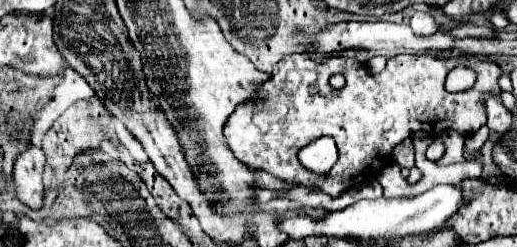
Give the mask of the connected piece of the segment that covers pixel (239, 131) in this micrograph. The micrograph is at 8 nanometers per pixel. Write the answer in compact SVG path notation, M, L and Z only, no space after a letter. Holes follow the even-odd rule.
M287 55L277 63L277 69L273 71L271 79L259 87L257 103L253 105L241 105L237 111L229 117L229 123L225 125L225 139L233 153L237 153L237 159L241 159L245 165L253 169L267 171L287 183L299 183L305 187L319 187L331 197L339 197L347 189L361 185L369 179L375 179L381 169L389 163L393 163L393 149L403 139L411 137L413 133L421 131L425 135L441 135L445 131L457 131L463 137L471 137L479 127L487 123L485 115L485 95L501 95L499 89L499 77L501 67L495 61L481 61L475 57L431 57L431 55L397 55L387 61L385 71L373 75L369 73L363 63L349 59L349 57L329 57L323 63L317 63L309 59L307 55ZM455 65L467 65L477 73L477 83L469 91L463 93L447 93L445 91L445 77ZM341 73L347 79L347 85L343 89L333 89L329 85L329 77ZM319 137L333 137L337 141L339 159L331 167L329 173L313 173L305 169L299 163L299 149L313 143L313 139Z

